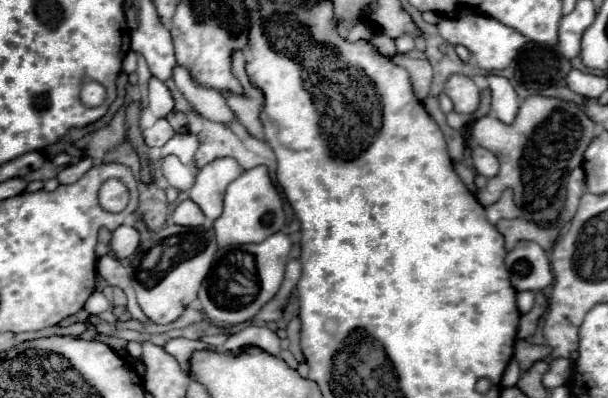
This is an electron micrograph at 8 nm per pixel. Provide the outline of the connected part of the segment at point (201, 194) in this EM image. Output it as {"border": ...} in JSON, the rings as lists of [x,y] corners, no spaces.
{"border":[[[223,157],[211,161],[203,169],[199,169],[195,177],[195,185],[189,189],[189,199],[195,201],[203,215],[215,221],[223,211],[223,193],[229,183],[233,183],[243,169],[233,161],[233,157]]]}

